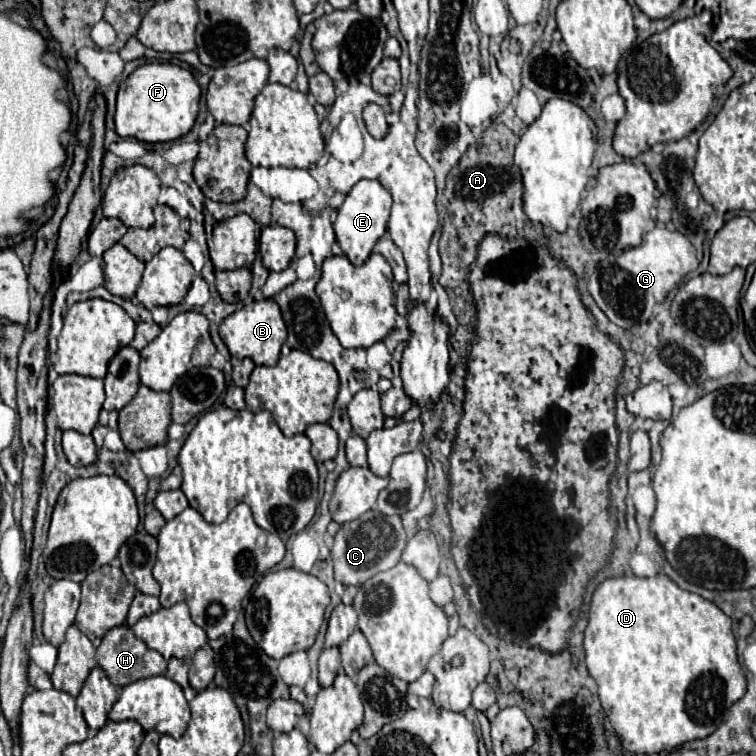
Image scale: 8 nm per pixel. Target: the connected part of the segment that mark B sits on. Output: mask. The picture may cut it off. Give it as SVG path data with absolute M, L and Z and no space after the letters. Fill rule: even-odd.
M272 299L254 301L244 305L240 311L234 311L220 323L220 337L226 343L228 351L236 359L252 359L256 365L276 365L280 349L286 341L286 325L280 315L280 307Z

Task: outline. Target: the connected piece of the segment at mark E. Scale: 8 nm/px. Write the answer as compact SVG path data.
M364 179L360 183L356 183L354 189L346 195L346 201L338 209L338 215L336 215L336 221L334 221L334 233L336 233L338 245L342 247L344 255L348 257L348 261L352 265L358 267L370 257L372 247L386 233L390 209L392 209L392 197L378 181Z

